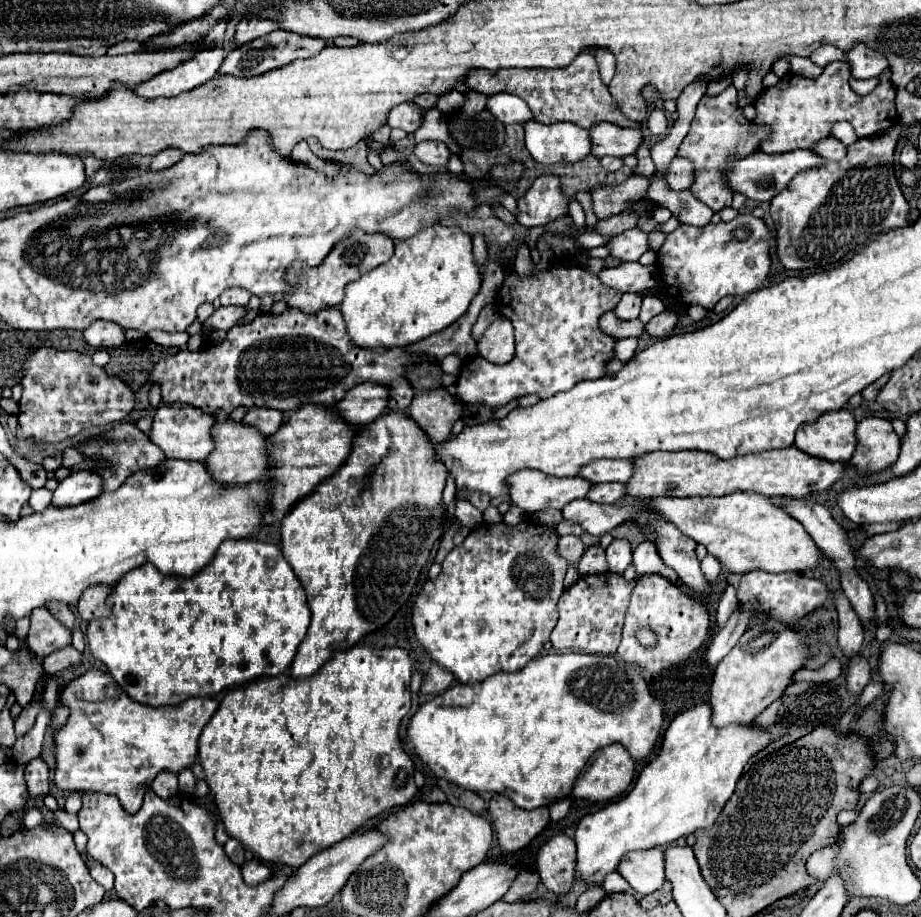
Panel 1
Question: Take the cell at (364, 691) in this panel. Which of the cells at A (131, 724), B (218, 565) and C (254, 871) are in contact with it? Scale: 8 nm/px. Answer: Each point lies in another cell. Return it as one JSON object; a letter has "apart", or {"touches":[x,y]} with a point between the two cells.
{"A":{"touches":[204,726]},"B":{"touches":[253,679]},"C":{"touches":[263,861]}}

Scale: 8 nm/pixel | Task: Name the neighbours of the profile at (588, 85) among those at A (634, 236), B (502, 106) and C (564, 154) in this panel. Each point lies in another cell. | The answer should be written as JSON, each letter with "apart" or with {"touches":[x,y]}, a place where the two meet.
{"A":"apart","B":{"touches":[520,99]},"C":{"touches":[562,122]}}

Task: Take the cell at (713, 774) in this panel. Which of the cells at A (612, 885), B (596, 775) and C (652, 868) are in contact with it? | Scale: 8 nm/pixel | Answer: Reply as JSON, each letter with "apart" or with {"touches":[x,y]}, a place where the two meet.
{"A":{"touches":[605,875]},"B":{"touches":[621,795]},"C":{"touches":[634,850]}}

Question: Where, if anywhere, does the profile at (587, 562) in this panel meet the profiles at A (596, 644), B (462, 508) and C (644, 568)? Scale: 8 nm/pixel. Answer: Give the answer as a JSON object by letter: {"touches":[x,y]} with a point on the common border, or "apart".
{"A":{"touches":[593,573]},"B":"apart","C":"apart"}

